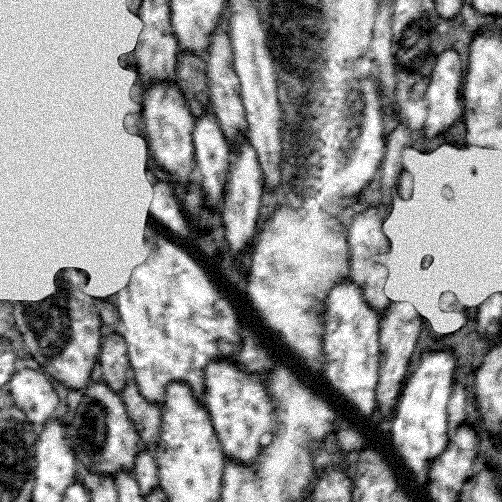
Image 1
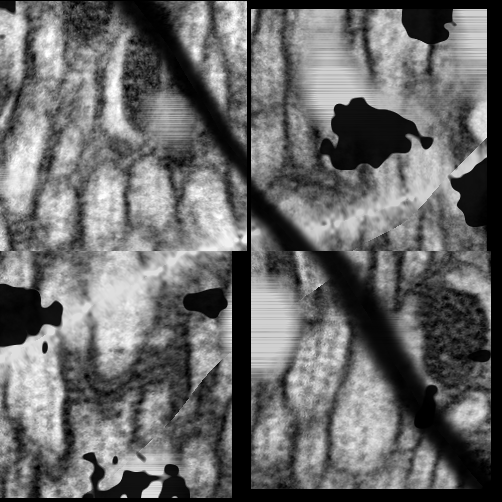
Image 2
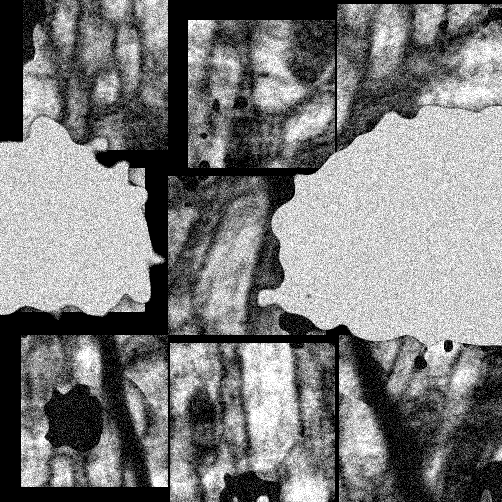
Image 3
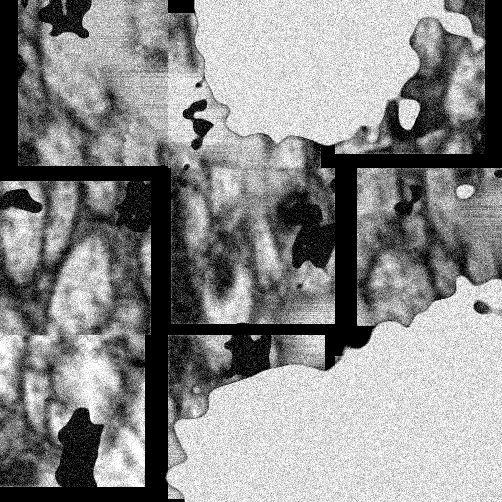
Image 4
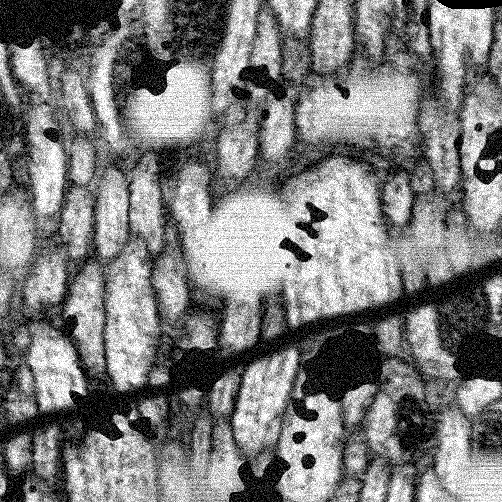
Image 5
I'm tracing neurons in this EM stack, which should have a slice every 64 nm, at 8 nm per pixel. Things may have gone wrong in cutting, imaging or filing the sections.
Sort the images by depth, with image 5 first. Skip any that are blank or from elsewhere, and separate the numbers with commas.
5, 2, 1, 3, 4

